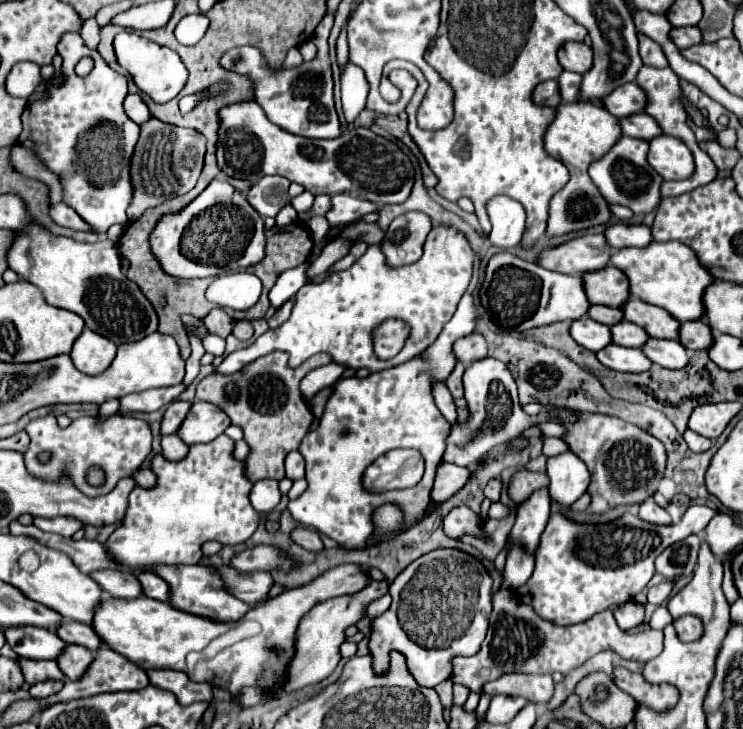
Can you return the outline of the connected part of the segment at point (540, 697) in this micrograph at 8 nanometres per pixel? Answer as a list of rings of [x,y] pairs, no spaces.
[[[509,674],[497,678],[497,682],[487,682],[483,692],[489,696],[507,694],[521,696],[531,704],[547,704],[553,698],[555,682],[551,676],[529,676],[529,674]]]

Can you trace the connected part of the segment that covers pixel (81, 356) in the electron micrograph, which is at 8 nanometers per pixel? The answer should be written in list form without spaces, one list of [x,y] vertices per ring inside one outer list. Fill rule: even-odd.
[[[85,328],[81,338],[73,344],[71,360],[83,374],[101,374],[113,362],[117,346],[107,338],[101,338],[93,330]]]

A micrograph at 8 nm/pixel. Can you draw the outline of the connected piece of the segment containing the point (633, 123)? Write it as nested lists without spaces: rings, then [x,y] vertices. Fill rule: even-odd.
[[[645,112],[635,114],[633,118],[623,118],[621,120],[621,128],[623,128],[623,136],[641,138],[641,140],[647,140],[647,142],[651,142],[653,138],[663,134],[661,126]]]

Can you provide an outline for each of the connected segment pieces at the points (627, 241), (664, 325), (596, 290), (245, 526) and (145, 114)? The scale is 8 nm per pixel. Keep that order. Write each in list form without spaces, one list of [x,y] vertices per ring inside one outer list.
[[[615,224],[605,232],[605,238],[613,250],[621,250],[627,246],[649,246],[653,242],[651,228],[647,224]]]
[[[631,298],[623,306],[623,314],[625,314],[625,320],[635,322],[637,326],[641,326],[651,338],[679,340],[681,322],[675,320],[669,312],[665,312],[663,308],[659,308],[655,304]]]
[[[605,266],[605,270],[585,274],[585,292],[591,304],[603,304],[611,308],[621,308],[629,300],[629,280],[615,266]]]
[[[221,434],[209,444],[197,444],[189,448],[189,454],[181,462],[167,462],[163,456],[155,456],[153,470],[159,482],[153,490],[135,486],[129,496],[129,512],[125,514],[121,526],[107,538],[107,554],[125,568],[151,568],[151,566],[177,566],[177,564],[199,564],[203,558],[201,546],[207,540],[217,540],[221,544],[245,542],[257,530],[257,512],[249,502],[249,484],[243,478],[243,466],[233,458],[233,440]]]
[[[129,94],[129,96],[125,98],[125,112],[127,112],[129,118],[133,118],[133,122],[137,122],[137,124],[143,124],[143,122],[147,122],[147,120],[151,118],[147,104],[145,104],[145,102],[141,100],[141,96],[137,96],[137,94]]]

